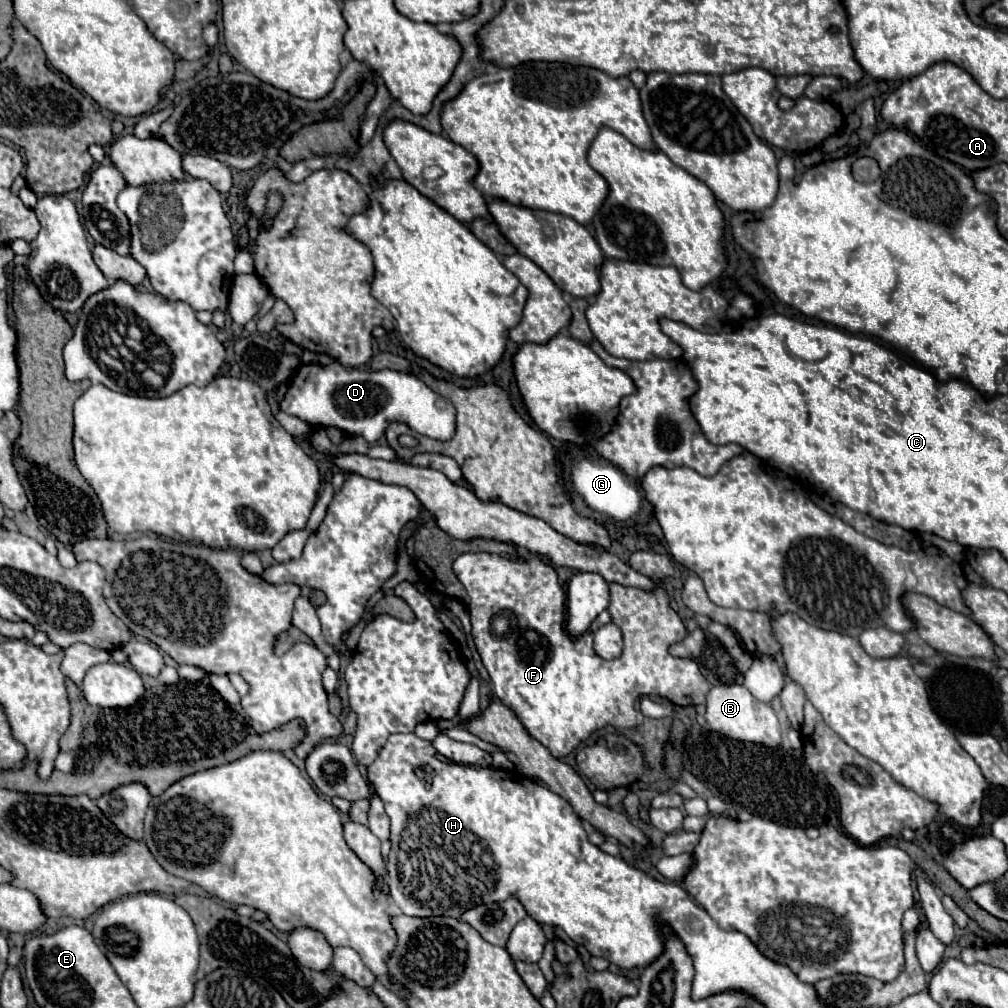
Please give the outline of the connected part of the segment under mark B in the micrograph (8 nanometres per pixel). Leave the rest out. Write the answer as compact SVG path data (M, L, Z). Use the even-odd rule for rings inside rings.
M739 684L713 686L707 694L705 720L713 732L717 732L725 738L731 738L737 742L761 744L767 748L781 746L781 726L779 726L777 714L773 712L773 708L769 704L755 700L755 696L751 696L751 692L747 692L745 686L739 686Z

